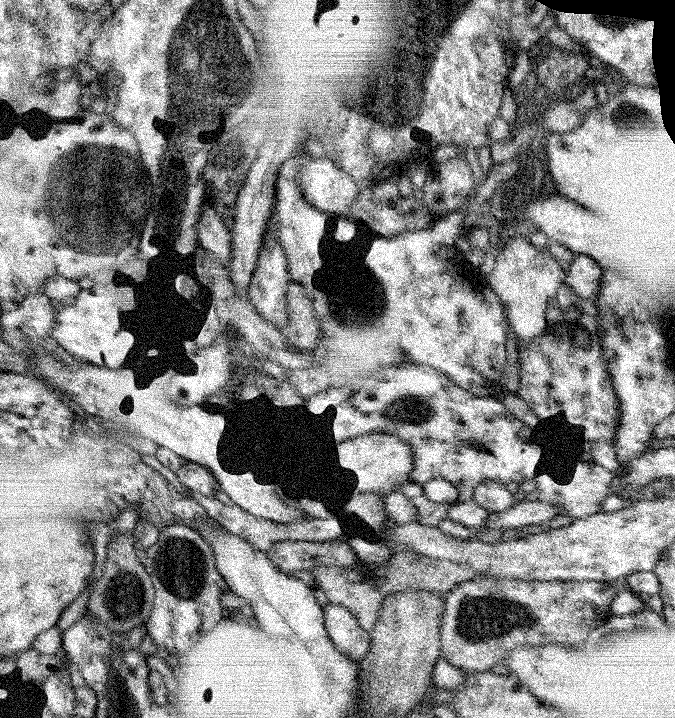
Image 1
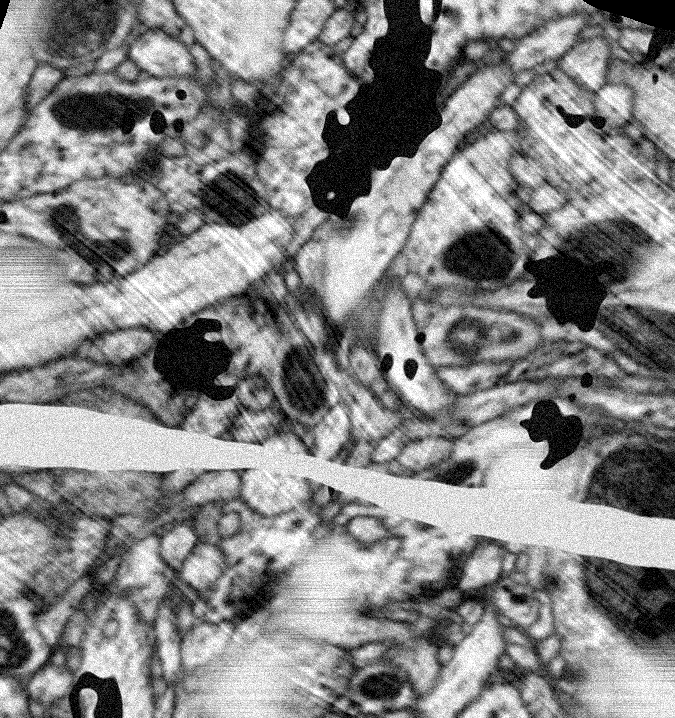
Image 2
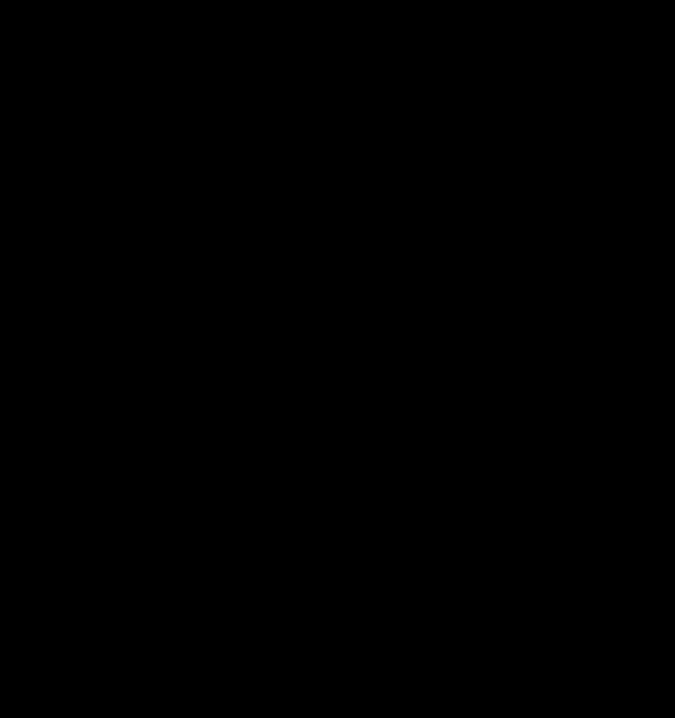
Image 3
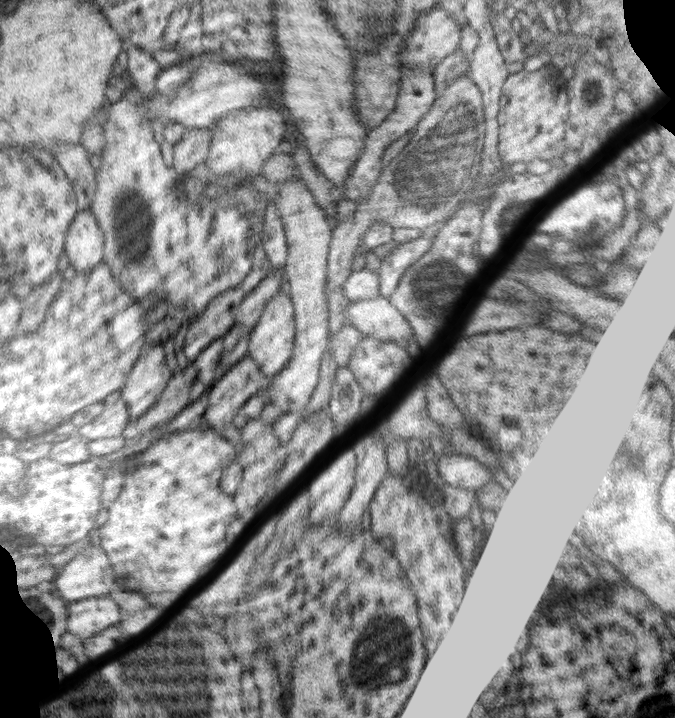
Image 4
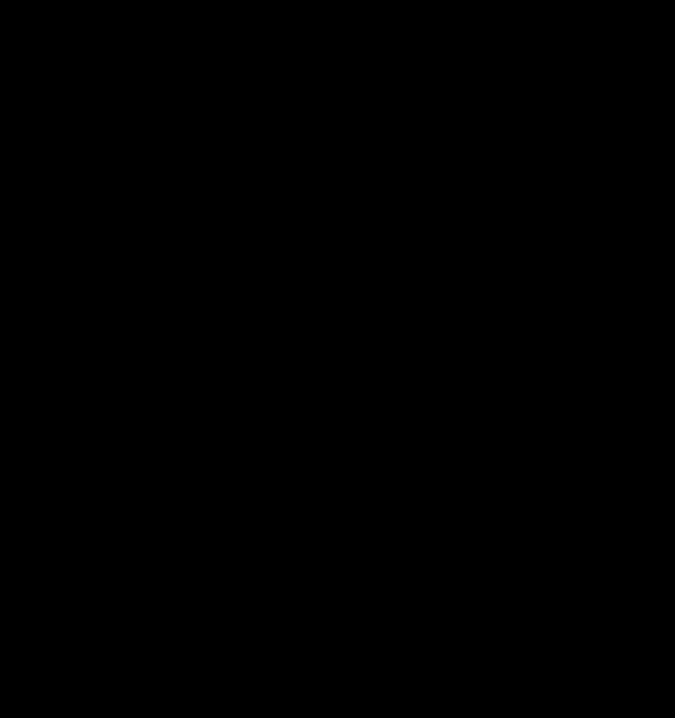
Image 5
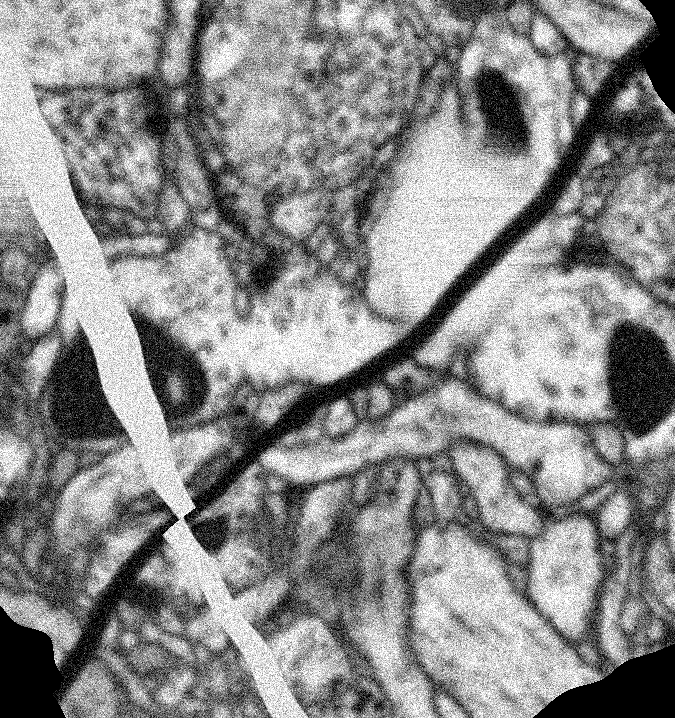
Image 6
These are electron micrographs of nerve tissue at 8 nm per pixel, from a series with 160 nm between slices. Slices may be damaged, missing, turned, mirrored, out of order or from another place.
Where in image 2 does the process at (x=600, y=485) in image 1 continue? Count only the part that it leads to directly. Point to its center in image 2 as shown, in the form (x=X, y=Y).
(x=205, y=642)

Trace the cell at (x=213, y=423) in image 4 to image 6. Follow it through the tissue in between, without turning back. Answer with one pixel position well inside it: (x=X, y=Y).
(x=172, y=334)

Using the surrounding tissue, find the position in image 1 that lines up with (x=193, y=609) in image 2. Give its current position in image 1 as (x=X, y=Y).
(x=533, y=483)

